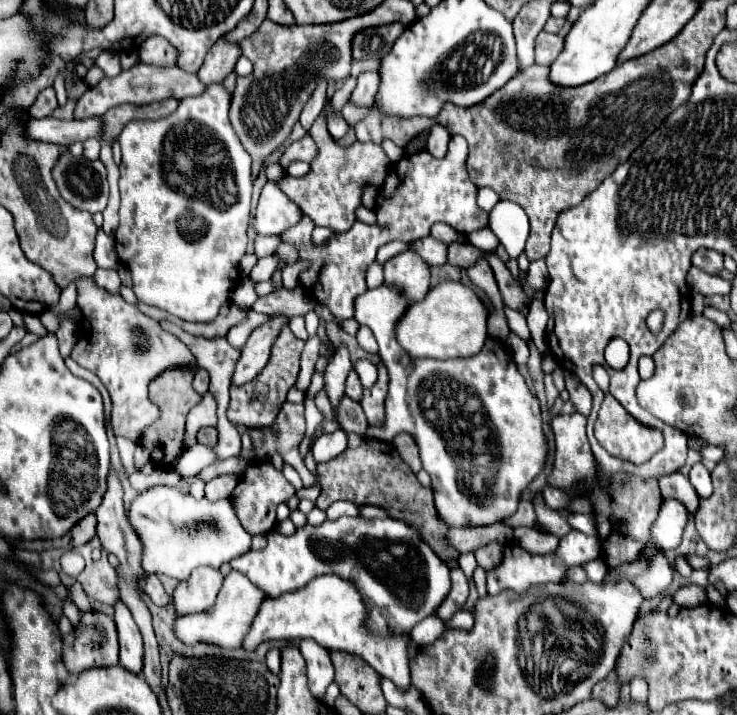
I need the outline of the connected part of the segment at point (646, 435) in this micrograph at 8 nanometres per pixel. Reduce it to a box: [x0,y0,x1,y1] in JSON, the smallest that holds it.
[595,395,663,465]

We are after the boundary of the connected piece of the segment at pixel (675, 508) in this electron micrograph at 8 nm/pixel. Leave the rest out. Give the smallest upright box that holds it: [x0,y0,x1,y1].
[651,499,687,549]

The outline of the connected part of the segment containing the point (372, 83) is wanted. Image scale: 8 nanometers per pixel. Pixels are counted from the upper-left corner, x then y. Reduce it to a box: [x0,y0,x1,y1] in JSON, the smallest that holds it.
[349,71,379,107]

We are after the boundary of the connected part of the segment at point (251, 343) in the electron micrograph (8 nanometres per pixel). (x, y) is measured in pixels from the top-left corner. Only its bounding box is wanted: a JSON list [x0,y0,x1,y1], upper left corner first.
[231,315,289,385]

